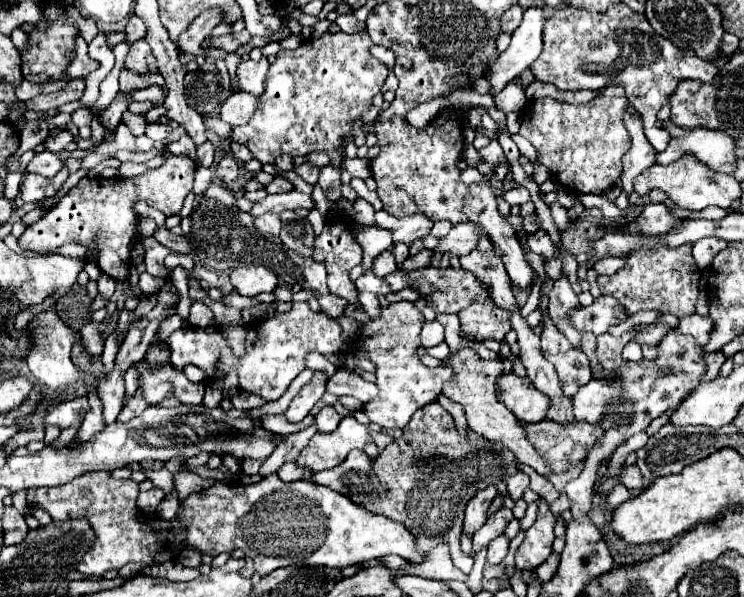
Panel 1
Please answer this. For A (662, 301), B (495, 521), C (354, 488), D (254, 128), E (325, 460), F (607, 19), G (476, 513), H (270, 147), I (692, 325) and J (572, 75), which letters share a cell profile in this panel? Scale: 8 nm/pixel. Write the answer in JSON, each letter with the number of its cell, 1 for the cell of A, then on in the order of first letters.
{"A":1,"B":2,"C":3,"D":4,"E":5,"F":6,"G":7,"H":4,"I":8,"J":6}

